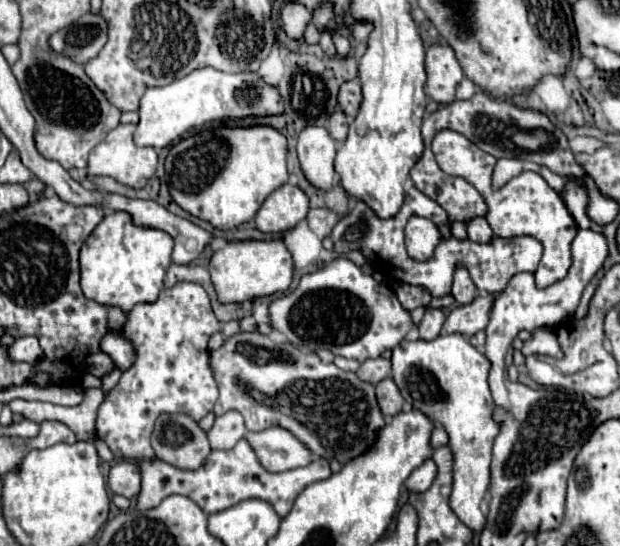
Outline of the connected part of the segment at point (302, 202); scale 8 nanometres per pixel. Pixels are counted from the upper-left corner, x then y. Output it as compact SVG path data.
M294 185L278 187L256 213L256 227L262 233L284 233L306 219L310 203L306 193Z

